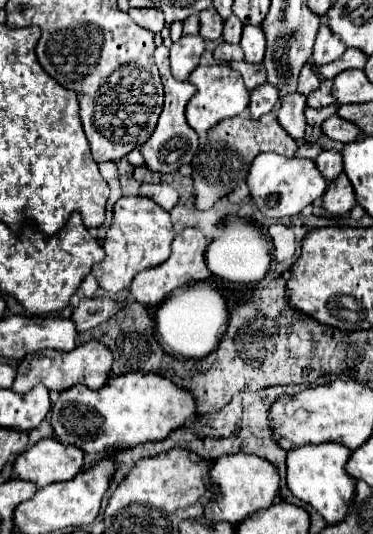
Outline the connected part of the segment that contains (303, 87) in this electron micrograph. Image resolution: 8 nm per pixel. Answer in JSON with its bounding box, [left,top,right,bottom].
[297,60,321,96]

